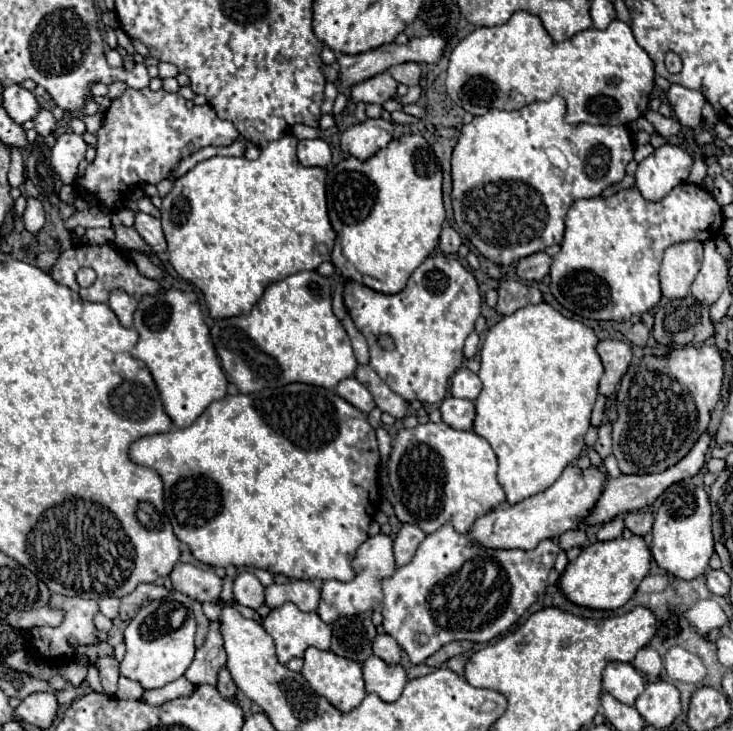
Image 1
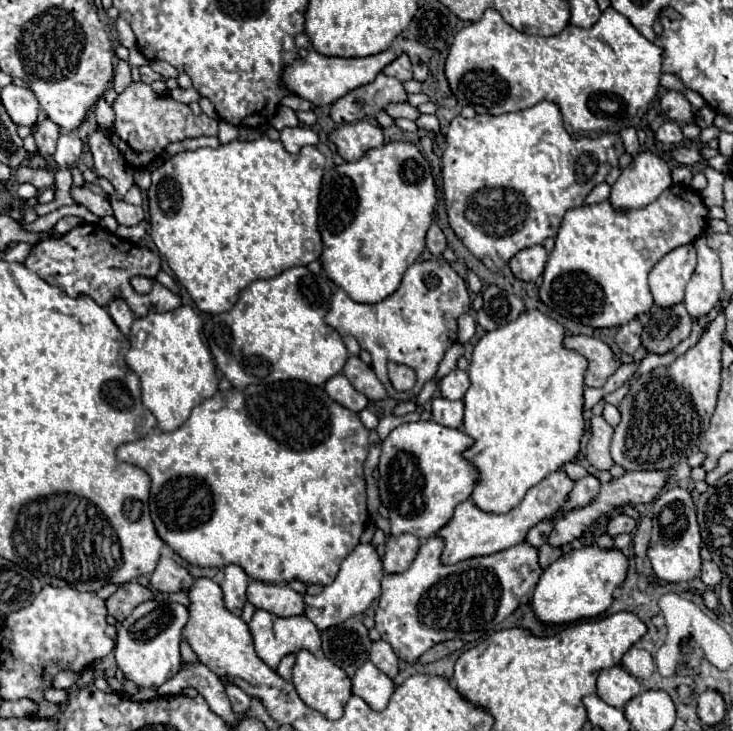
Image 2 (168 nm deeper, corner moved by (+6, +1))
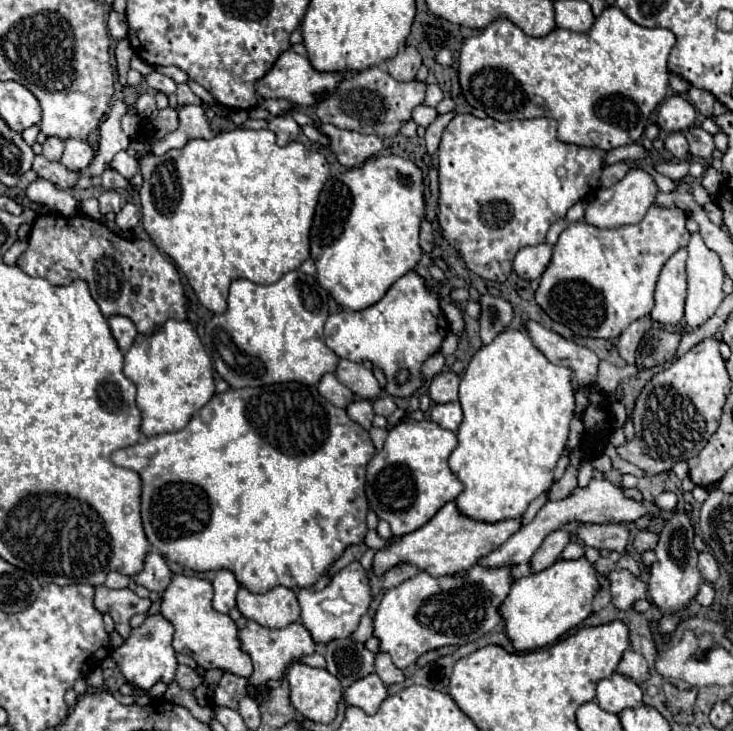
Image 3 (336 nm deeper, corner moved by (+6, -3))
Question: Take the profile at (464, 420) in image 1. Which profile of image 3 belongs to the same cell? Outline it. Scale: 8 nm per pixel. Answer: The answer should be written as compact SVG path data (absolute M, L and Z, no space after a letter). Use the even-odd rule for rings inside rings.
M449 402L449 404L435 404L431 408L431 420L435 424L439 424L441 428L447 428L451 432L457 432L461 420L463 420L463 412L461 412L461 404L459 402Z

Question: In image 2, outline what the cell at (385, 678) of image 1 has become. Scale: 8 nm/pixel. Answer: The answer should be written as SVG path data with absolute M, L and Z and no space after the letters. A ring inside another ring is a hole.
M365 662L353 676L351 680L353 684L353 694L363 698L373 710L383 710L395 690L393 680L383 674L377 666L373 666L373 662Z

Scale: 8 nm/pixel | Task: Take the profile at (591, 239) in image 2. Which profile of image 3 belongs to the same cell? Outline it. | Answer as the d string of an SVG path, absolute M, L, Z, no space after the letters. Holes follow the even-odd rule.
M651 206L639 224L619 226L611 230L601 230L587 224L585 220L569 224L557 244L553 246L553 258L541 276L541 284L535 292L537 304L559 324L565 324L579 336L591 338L617 338L633 320L647 316L653 310L653 290L657 276L679 248L689 244L691 234L685 228L687 214L681 208L661 208Z

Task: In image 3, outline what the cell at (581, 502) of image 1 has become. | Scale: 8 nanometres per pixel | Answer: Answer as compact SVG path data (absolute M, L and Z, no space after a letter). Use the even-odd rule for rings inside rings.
M447 502L423 528L403 536L399 542L395 542L389 548L379 550L373 560L373 570L377 576L381 576L391 566L397 566L399 562L409 562L415 564L419 570L429 572L435 578L465 572L471 566L475 566L483 556L505 544L507 538L513 536L519 528L521 528L521 518L507 518L501 522L487 524L461 514L455 502Z

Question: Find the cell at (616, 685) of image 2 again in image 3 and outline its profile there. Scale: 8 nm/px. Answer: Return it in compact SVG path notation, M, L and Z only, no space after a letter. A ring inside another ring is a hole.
M613 672L597 684L597 702L603 710L621 714L625 708L643 704L643 692L631 678Z

